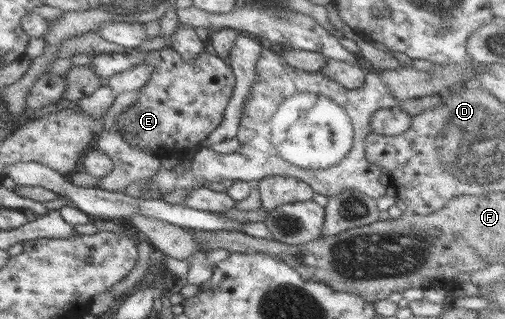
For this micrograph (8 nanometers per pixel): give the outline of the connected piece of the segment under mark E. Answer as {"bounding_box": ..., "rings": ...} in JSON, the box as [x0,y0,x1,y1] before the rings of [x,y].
{"bounding_box":[90,46,235,159],"rings":[[[169,46],[156,51],[136,52],[131,49],[122,53],[98,54],[90,60],[90,67],[94,69],[92,73],[103,81],[140,64],[148,64],[154,69],[147,84],[142,86],[144,95],[116,118],[117,124],[129,135],[123,136],[123,140],[159,159],[174,157],[176,152],[186,154],[193,147],[201,149],[201,143],[222,121],[224,108],[233,93],[235,76],[230,67],[208,48],[200,51],[196,60],[184,61]]]}

